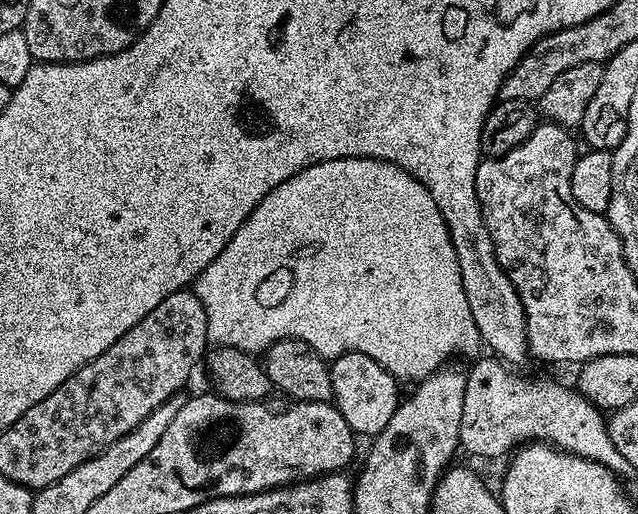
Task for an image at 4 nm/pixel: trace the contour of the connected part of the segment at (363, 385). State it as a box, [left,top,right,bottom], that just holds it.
[330,351,398,437]

